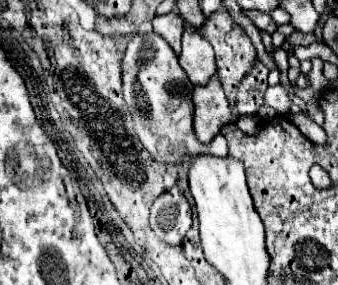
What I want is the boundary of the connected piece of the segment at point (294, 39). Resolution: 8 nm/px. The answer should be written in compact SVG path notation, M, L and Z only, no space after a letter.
M294 32L290 38L286 38L290 44L294 44L294 46L308 46L308 44L312 44L312 42L316 42L318 38L314 36L314 34L304 34L304 32Z

